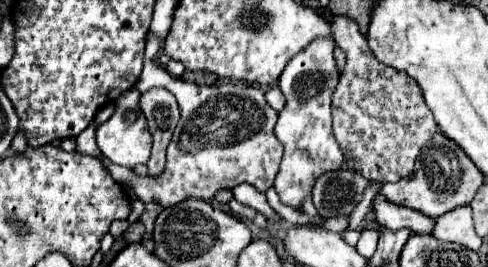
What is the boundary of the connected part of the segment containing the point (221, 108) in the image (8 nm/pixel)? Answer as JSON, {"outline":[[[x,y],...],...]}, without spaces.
{"outline":[[[148,35],[144,69],[136,89],[144,93],[152,87],[164,87],[178,99],[180,121],[168,145],[166,171],[158,177],[138,177],[132,169],[112,165],[112,161],[100,155],[100,161],[106,165],[108,173],[118,183],[126,183],[140,201],[150,203],[152,199],[158,199],[162,207],[172,207],[190,197],[210,201],[216,191],[234,189],[240,183],[254,185],[258,191],[268,191],[274,185],[284,149],[274,135],[278,111],[268,105],[264,91],[248,83],[196,85],[184,81],[160,67],[158,55],[160,41],[154,35]]]}

